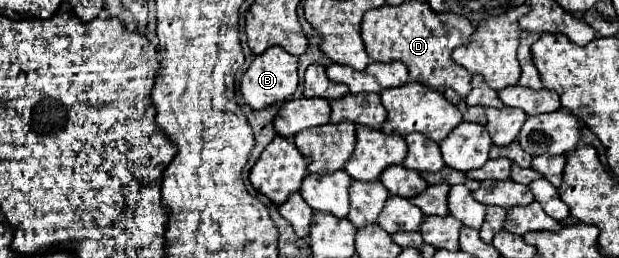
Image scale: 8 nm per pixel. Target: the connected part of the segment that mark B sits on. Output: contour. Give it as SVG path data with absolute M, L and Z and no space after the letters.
M272 46L264 54L254 56L250 68L244 72L244 76L240 80L242 98L254 110L262 110L278 100L280 102L288 100L296 92L296 86L298 86L298 58L288 54L280 46Z

